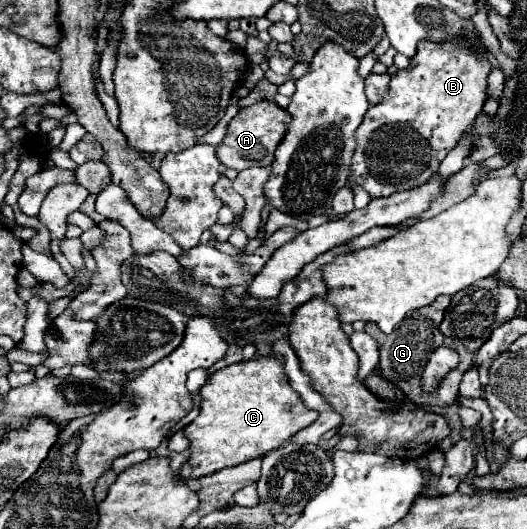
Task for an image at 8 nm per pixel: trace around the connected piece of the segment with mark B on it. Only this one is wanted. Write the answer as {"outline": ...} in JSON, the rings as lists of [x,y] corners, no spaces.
{"outline":[[[466,33],[458,39],[446,39],[444,43],[420,41],[410,65],[392,77],[386,97],[368,109],[364,123],[358,127],[350,177],[372,197],[388,197],[392,193],[408,191],[426,183],[438,171],[440,161],[450,153],[450,149],[454,149],[464,129],[468,129],[482,111],[488,89],[486,79],[490,71],[492,63],[488,55],[482,49],[476,55],[476,47],[470,43]]]}

